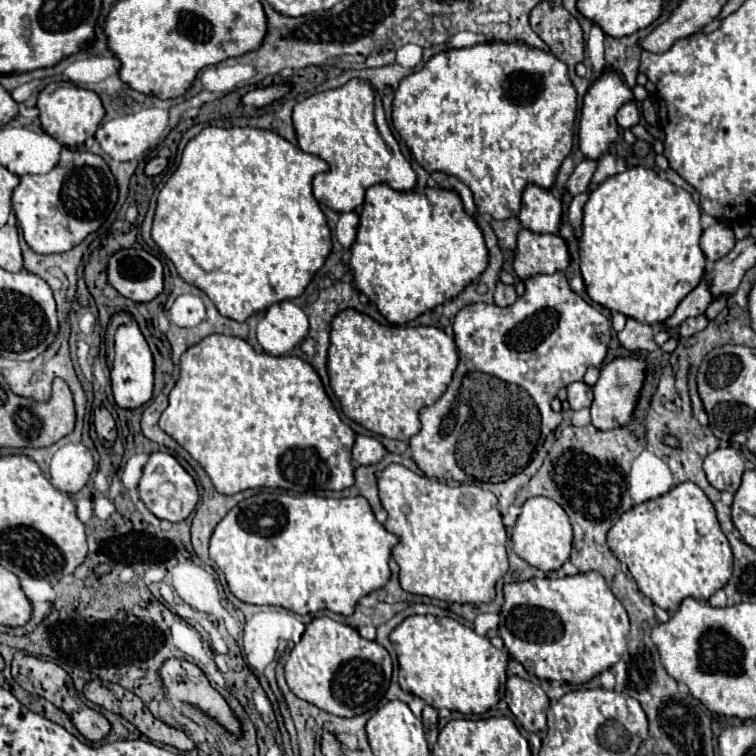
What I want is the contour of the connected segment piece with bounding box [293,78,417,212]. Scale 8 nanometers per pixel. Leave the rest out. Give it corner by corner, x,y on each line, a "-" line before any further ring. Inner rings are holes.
351,78
335,90
313,94
293,108
293,126
299,148
329,164
327,174
313,178
313,196
335,212
359,212
365,190
375,184
389,184
393,190
411,190
415,172
403,158
397,142
387,142
375,124
375,90
369,82

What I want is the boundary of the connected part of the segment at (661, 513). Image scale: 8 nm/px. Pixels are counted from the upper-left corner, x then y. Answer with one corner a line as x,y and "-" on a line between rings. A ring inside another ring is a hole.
693,482
677,484
667,494
623,512
619,522
609,530
607,544
627,564
639,590
667,612
675,612
689,596
707,602
725,586
733,572
733,552
719,528
715,508

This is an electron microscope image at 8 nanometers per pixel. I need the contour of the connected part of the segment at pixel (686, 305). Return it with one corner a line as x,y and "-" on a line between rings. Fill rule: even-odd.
703,278
701,284
699,284
695,290
691,290
691,292
681,300
681,304
679,304
677,310
675,310
675,314
665,322
665,326
667,326
667,328
673,328
673,326
679,326
685,318
703,314
711,302
713,302
711,280
709,280
709,278

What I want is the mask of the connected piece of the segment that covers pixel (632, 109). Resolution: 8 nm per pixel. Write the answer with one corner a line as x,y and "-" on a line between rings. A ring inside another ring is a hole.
627,102
627,104
623,104
619,108
617,122
619,122
621,128
631,128
631,126
635,126
639,122
639,110
637,110
635,102

